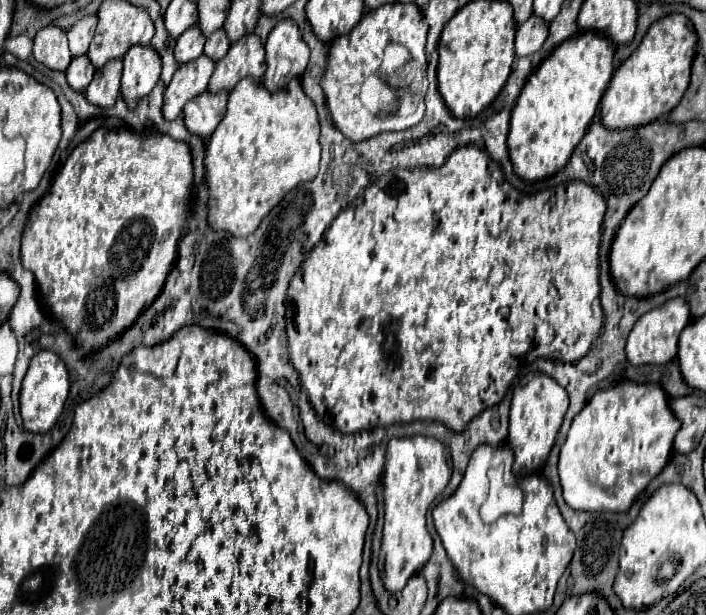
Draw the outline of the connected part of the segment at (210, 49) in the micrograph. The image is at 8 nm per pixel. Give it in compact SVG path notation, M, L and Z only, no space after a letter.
M216 30L216 32L212 32L208 36L206 46L204 46L204 54L216 62L216 60L220 60L220 58L226 56L228 48L230 48L230 42L228 42L224 30Z

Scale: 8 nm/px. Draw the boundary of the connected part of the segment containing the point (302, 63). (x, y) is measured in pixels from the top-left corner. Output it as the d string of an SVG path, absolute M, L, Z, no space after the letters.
M292 20L278 22L266 40L266 66L268 68L266 68L262 86L270 92L278 90L278 86L274 84L274 72L276 72L278 58L286 56L292 60L292 70L290 70L288 78L294 78L304 72L304 68L308 64L308 54L310 54L310 50L306 48L306 42L302 40L298 26Z

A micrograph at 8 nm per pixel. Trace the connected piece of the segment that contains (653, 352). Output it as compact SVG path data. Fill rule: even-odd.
M672 298L666 304L646 312L632 328L628 342L626 342L626 356L632 366L644 366L644 364L666 364L670 362L678 352L678 336L684 330L684 326L690 322L690 310L688 304L682 298Z

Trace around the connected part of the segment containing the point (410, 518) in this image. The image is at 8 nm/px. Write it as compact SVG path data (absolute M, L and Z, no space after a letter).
M406 436L392 438L386 448L386 464L382 476L384 488L384 534L380 554L384 556L382 564L382 582L388 592L398 592L406 582L422 570L432 554L432 536L426 528L426 512L432 500L446 488L450 482L452 468L446 460L446 448L432 436Z

